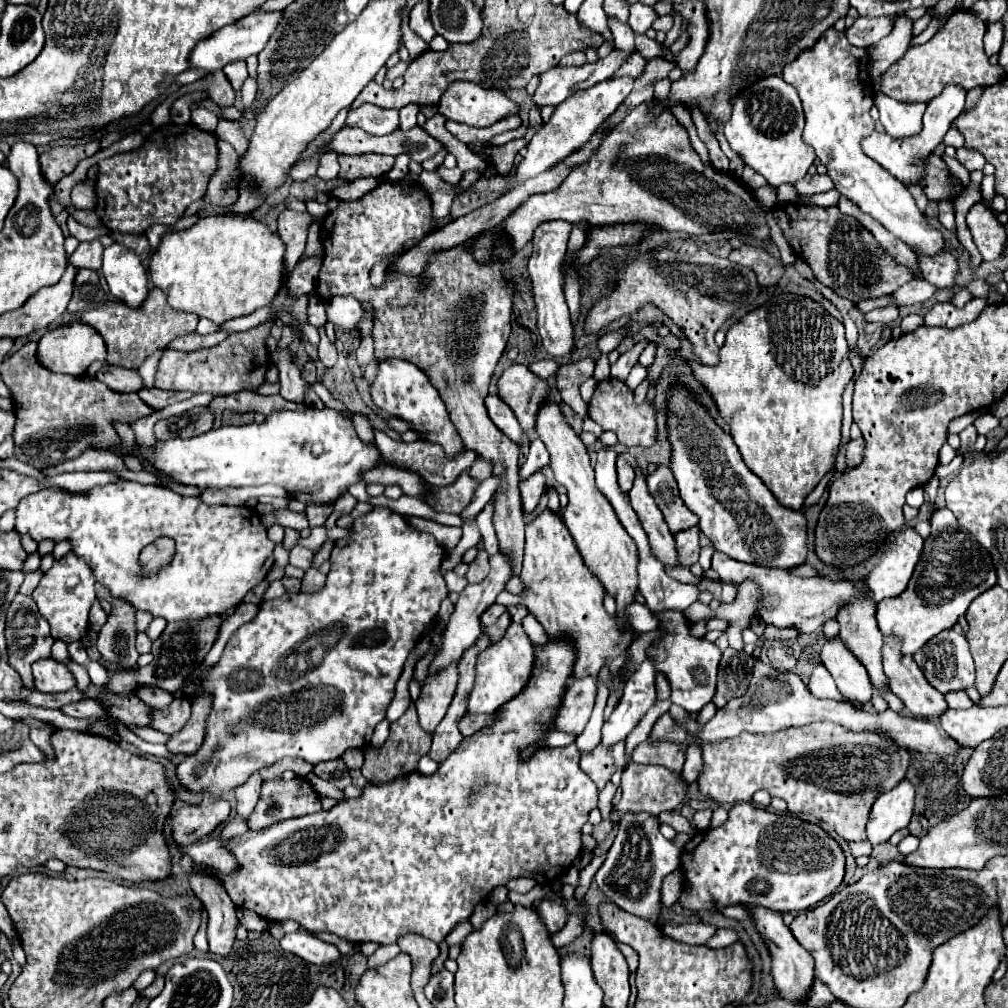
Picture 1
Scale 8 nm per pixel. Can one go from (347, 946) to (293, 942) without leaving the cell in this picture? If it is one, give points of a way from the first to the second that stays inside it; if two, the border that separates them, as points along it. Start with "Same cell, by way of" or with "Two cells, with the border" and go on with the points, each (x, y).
Two cells, with the border (312, 932), (312, 934), (315, 937), (318, 937), (320, 940), (335, 944), (339, 948), (339, 951), (341, 952), (342, 956)

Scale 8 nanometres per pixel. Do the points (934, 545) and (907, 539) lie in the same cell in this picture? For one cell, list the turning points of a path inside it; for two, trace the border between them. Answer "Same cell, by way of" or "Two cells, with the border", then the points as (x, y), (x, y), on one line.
Two cells, with the border (878, 604), (883, 599), (898, 597), (908, 587), (915, 570), (915, 565), (919, 562), (919, 557), (924, 547), (924, 538)

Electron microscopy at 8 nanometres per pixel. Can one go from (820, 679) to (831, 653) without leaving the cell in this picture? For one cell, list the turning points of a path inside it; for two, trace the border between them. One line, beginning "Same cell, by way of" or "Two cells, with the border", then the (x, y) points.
Two cells, with the border (822, 664), (835, 680), (839, 691), (847, 699), (860, 701), (864, 704)

